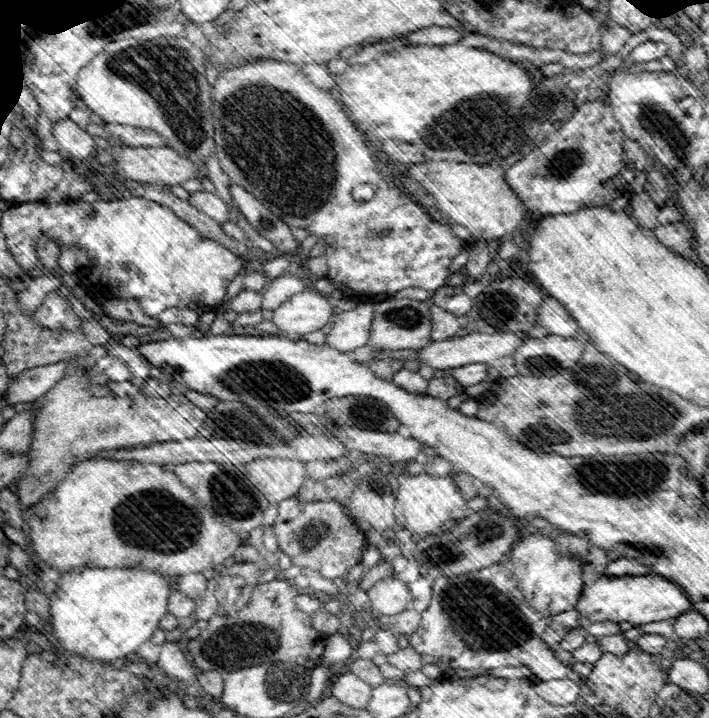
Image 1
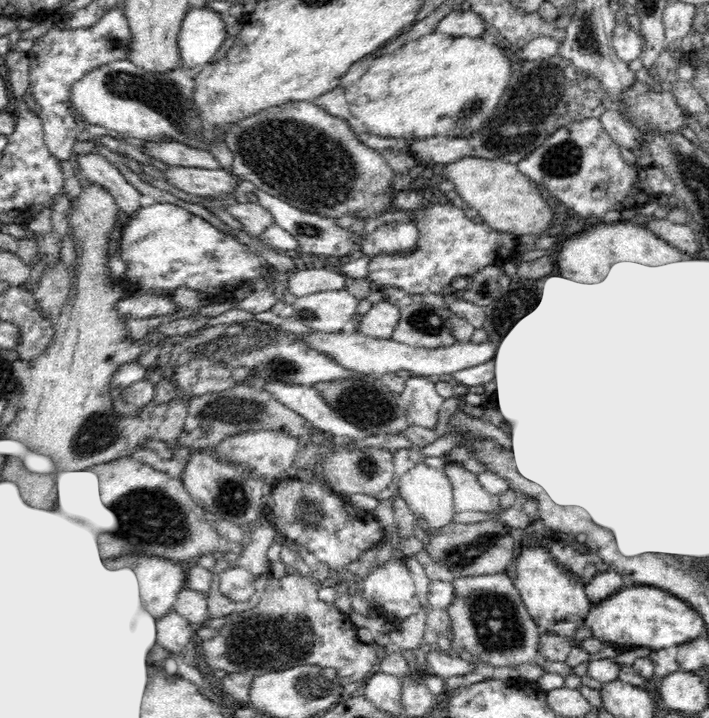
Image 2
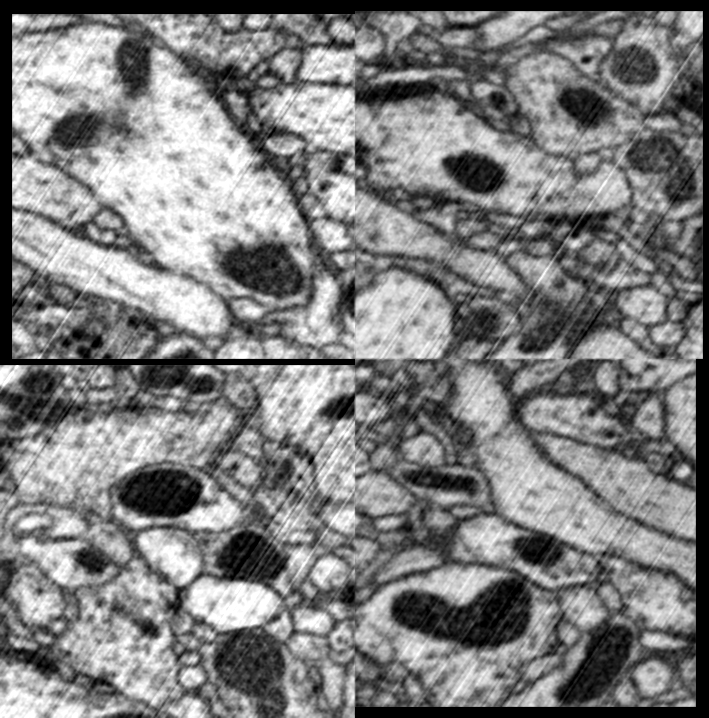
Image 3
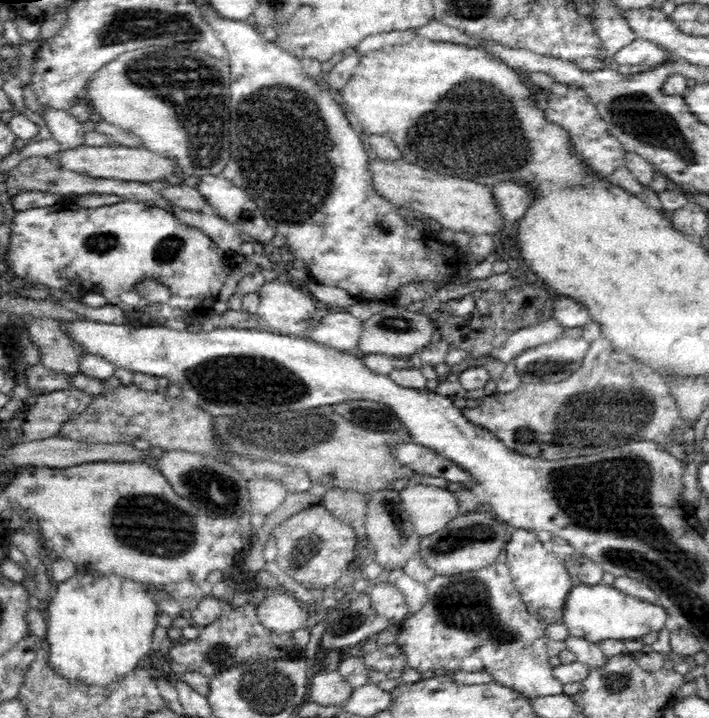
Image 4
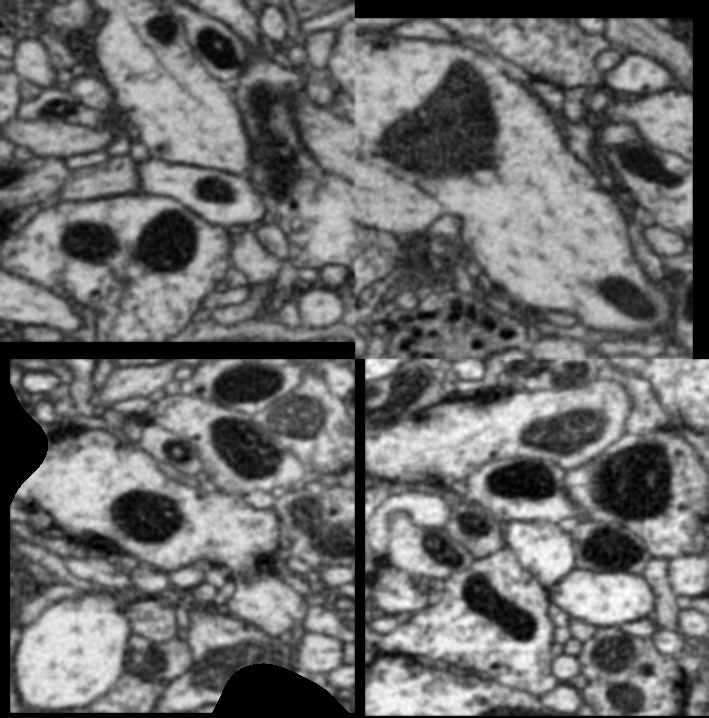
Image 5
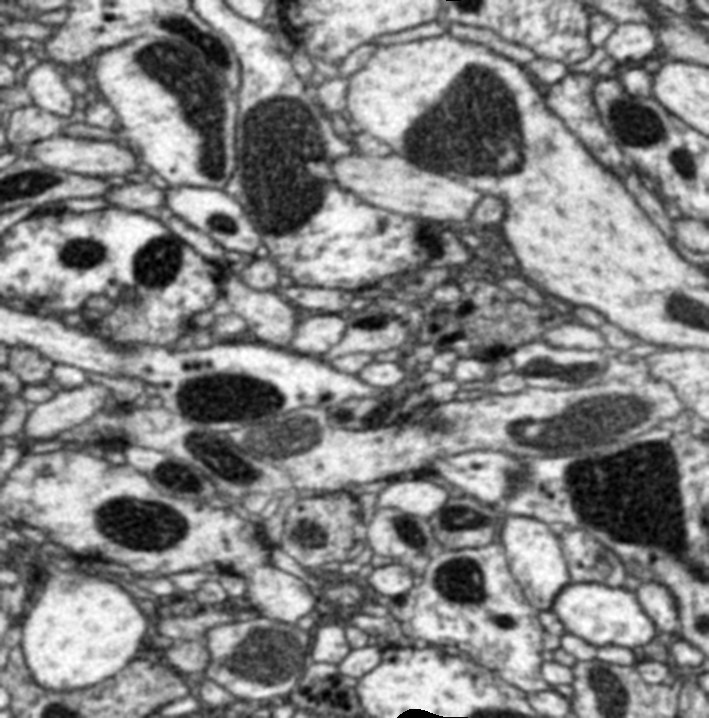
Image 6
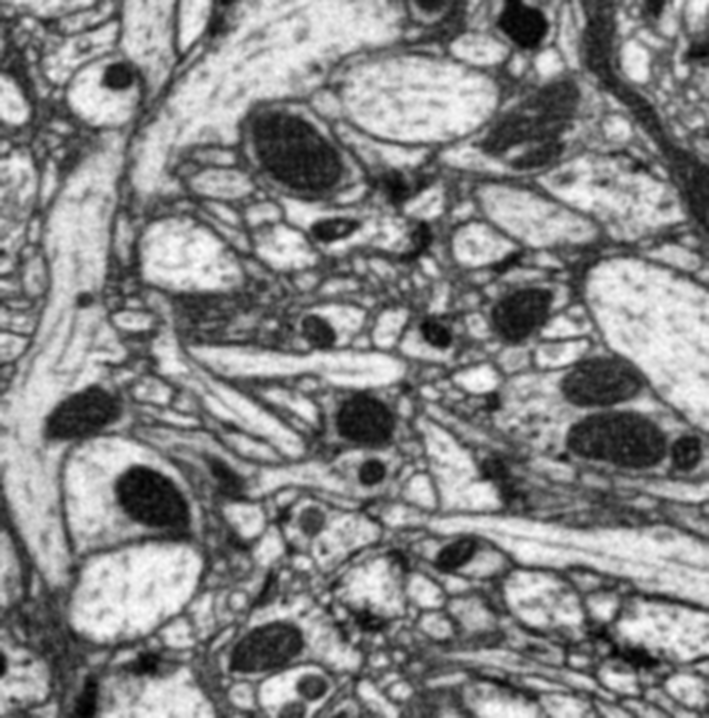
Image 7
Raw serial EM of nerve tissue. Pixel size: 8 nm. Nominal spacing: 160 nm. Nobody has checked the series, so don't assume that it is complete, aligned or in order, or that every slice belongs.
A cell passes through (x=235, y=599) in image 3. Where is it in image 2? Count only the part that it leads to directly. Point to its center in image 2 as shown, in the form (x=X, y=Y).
(x=644, y=617)

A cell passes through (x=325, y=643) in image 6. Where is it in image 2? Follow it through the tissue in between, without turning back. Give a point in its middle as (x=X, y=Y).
(x=385, y=691)

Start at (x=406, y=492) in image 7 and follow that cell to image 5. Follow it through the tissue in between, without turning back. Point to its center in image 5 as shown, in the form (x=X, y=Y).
(x=413, y=508)

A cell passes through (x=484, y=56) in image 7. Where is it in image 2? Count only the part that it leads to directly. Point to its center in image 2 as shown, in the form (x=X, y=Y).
(x=458, y=23)

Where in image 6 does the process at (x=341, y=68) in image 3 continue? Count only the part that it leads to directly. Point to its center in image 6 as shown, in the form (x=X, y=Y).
(x=628, y=43)

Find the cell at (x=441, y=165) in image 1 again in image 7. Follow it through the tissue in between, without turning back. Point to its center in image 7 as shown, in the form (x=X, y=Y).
(x=538, y=222)

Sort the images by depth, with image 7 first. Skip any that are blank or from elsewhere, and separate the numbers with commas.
7, 2, 1, 4, 6, 5, 3

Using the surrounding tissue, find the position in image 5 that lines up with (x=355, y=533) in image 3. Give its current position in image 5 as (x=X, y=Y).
(x=13, y=168)

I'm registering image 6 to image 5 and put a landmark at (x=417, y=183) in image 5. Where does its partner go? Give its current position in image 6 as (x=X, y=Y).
(x=437, y=173)

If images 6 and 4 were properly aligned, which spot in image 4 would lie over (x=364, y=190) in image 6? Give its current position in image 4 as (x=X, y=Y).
(x=360, y=186)

